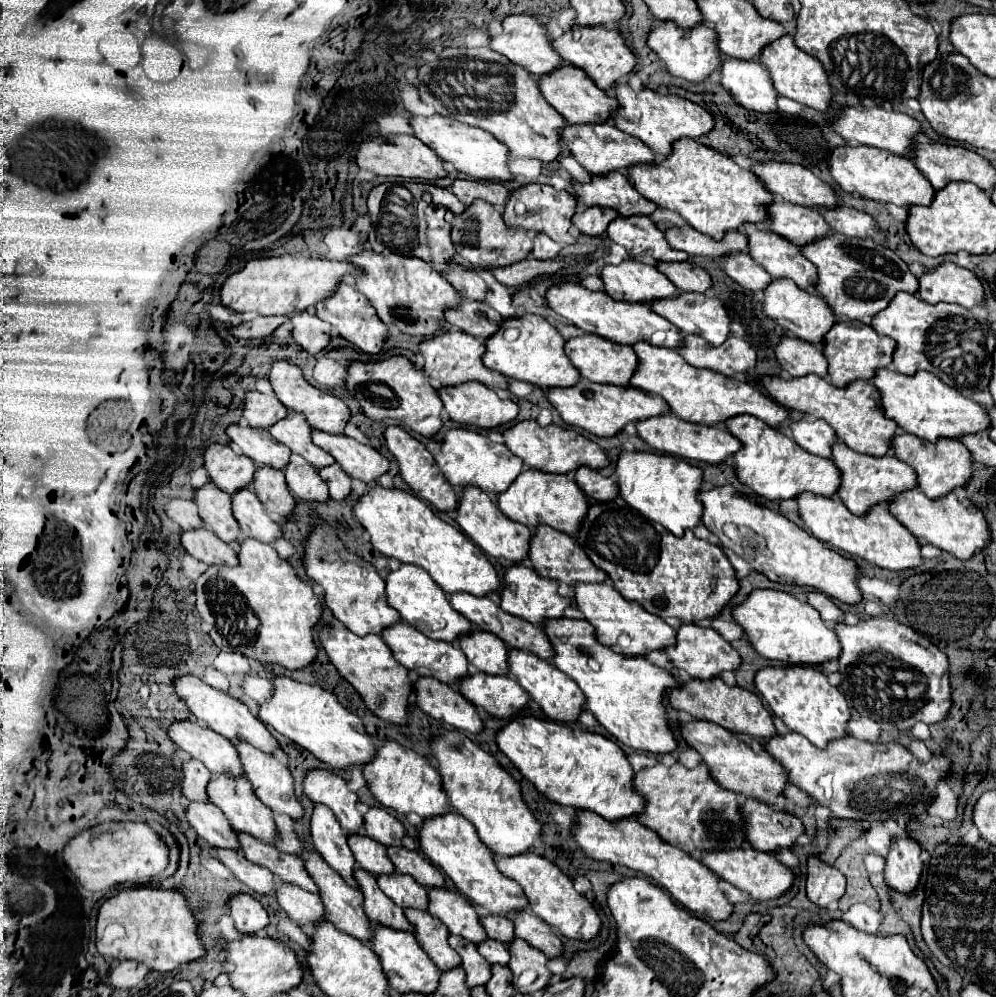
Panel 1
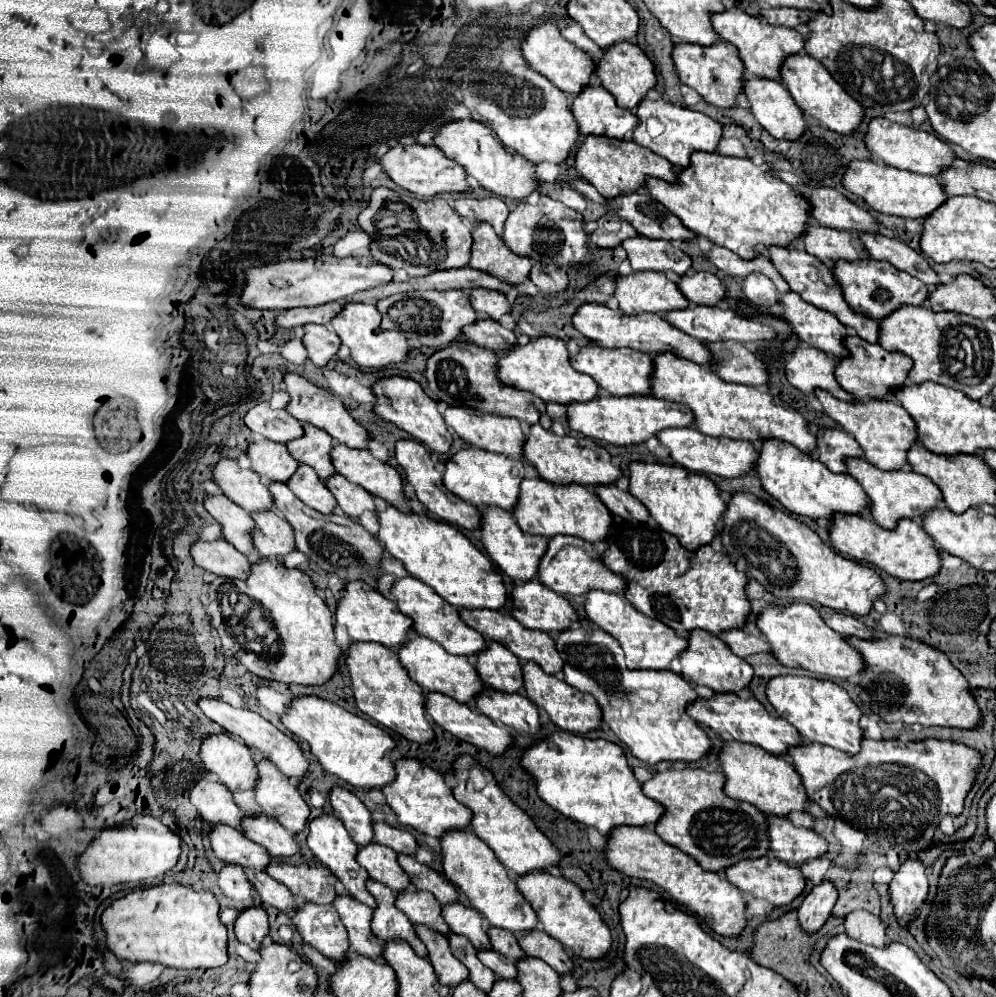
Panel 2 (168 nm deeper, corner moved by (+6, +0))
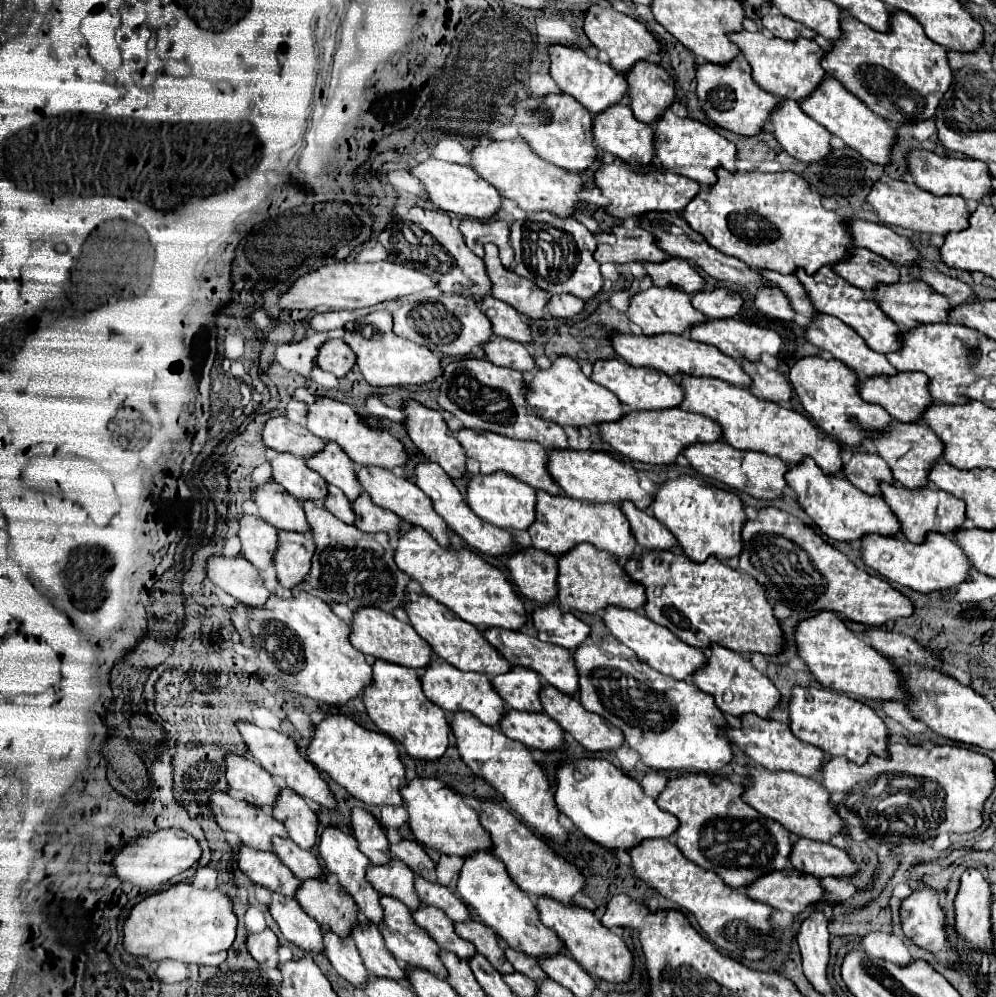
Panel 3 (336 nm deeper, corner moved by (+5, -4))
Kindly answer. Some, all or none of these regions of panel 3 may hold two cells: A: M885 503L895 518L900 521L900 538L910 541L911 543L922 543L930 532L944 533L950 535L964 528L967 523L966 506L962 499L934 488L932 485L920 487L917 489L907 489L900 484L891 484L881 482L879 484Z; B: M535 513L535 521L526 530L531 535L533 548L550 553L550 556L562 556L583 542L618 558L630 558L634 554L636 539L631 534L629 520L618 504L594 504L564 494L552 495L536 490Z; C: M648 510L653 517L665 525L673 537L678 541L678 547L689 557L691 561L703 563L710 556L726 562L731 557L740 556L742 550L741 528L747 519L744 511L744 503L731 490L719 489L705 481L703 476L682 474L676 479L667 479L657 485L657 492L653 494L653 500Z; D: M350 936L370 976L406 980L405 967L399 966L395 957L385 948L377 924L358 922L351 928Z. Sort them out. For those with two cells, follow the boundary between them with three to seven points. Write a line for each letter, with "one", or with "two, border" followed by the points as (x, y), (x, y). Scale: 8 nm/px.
A: one
B: one
C: one
D: one

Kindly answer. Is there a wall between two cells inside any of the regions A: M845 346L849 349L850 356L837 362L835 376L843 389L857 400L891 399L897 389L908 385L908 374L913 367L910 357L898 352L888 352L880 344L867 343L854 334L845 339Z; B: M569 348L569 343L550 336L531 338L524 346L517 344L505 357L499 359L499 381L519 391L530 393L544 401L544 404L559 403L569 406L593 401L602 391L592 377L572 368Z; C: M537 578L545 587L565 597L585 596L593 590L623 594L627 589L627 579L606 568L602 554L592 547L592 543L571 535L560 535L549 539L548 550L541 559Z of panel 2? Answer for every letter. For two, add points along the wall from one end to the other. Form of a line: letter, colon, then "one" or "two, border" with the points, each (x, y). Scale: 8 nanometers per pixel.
A: one
B: one
C: one

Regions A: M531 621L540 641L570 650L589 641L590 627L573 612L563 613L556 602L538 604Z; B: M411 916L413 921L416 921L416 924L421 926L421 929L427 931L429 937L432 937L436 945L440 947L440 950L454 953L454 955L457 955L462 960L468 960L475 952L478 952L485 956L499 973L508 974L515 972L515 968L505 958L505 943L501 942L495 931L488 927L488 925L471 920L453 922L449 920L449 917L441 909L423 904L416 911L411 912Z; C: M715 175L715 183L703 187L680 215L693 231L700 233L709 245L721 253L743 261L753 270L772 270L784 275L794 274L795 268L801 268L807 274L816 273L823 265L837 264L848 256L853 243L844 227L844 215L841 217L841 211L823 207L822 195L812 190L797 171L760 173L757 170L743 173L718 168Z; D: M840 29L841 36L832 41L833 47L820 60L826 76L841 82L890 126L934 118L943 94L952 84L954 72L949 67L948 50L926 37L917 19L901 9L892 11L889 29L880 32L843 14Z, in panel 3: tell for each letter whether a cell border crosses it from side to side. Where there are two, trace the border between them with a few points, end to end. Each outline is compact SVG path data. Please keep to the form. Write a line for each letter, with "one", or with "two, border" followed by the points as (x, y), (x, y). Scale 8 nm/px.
A: one
B: two, border (454, 922), (453, 929), (455, 932), (468, 940), (476, 951)
C: one
D: one

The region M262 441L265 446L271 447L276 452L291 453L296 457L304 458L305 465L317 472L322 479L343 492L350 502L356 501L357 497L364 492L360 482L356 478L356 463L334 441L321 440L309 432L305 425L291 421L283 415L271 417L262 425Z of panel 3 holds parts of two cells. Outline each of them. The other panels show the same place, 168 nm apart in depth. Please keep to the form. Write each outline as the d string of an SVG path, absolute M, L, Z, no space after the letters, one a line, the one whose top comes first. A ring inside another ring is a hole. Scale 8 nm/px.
M283 415L271 417L262 425L262 441L276 452L291 453L306 458L325 447L325 440L309 432L305 425L291 421Z
M325 440L325 447L320 452L314 453L312 456L304 458L305 465L317 472L322 479L343 492L350 502L356 501L357 497L364 492L360 482L356 478L356 463L350 460L350 457L337 445L334 441Z

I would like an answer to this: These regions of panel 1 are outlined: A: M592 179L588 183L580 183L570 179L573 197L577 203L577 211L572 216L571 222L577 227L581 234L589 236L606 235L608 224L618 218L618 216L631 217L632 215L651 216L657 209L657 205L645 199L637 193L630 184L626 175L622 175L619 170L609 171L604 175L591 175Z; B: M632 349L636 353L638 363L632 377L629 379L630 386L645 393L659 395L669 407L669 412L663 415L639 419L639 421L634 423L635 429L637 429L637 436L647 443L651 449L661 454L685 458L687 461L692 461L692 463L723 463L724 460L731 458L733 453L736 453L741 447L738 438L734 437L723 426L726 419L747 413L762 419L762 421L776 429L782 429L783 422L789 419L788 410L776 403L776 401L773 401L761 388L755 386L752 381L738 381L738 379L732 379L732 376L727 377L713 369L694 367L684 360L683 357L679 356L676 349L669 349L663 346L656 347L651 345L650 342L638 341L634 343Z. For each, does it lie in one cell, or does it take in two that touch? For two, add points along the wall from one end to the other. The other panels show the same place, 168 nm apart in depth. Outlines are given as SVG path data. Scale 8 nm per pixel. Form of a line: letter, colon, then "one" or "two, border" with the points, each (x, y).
A: two, border (578, 209), (597, 204), (612, 208), (619, 215)
B: two, border (669, 412), (671, 411), (676, 416), (695, 423), (722, 424)

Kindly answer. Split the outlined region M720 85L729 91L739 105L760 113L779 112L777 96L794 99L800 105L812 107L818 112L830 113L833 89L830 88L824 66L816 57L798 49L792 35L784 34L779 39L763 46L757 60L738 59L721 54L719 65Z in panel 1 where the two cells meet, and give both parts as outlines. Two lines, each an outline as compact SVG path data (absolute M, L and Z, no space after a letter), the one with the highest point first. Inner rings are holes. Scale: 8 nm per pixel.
M784 34L779 39L763 46L757 61L764 65L770 74L772 85L779 95L788 99L794 99L800 105L812 107L818 112L830 113L832 106L830 104L833 89L830 88L828 76L824 71L824 66L816 57L807 55L804 51L798 49L792 35Z
M721 54L720 85L739 105L760 113L779 112L770 74L757 60L738 59Z

